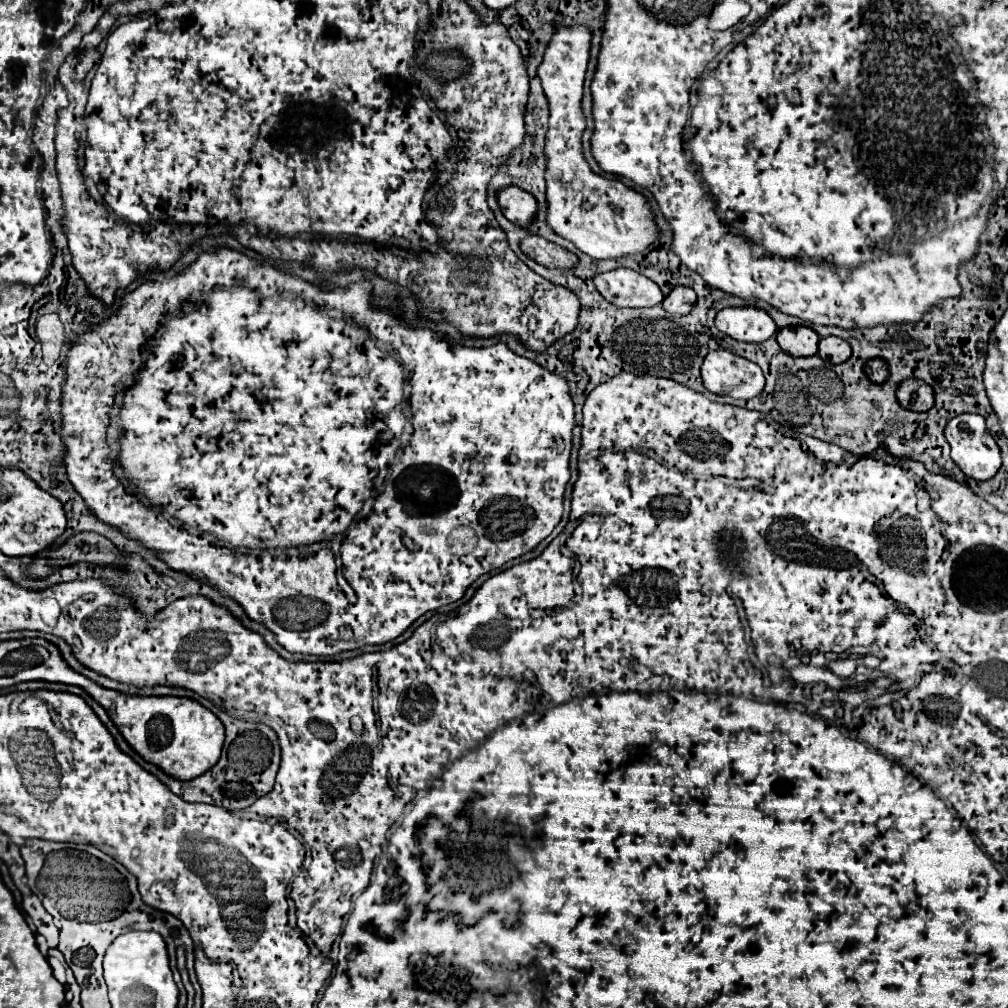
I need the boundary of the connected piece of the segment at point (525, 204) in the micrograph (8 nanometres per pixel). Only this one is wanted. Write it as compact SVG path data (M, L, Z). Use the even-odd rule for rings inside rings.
M516 186L504 188L498 194L498 204L504 210L504 216L520 228L528 228L536 218L536 210L538 210L536 198Z

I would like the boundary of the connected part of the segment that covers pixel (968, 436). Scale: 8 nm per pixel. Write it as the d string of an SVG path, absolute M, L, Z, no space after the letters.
M958 414L958 416L954 416L946 424L944 436L952 448L952 460L960 466L960 470L966 476L970 476L974 480L988 480L1000 470L1000 466L1002 466L1000 448L998 448L996 440L990 436L990 432L986 430L984 418L980 414Z

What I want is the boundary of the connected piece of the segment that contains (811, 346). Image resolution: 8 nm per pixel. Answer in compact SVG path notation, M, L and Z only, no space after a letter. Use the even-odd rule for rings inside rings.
M810 326L782 328L776 334L780 348L790 356L814 356L818 352L818 334Z

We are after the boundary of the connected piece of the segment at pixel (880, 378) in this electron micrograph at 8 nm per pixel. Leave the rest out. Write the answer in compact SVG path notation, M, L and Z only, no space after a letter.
M870 358L870 360L864 364L864 372L868 374L868 378L870 378L872 382L884 382L884 380L888 380L888 376L890 376L888 364L886 364L886 360L882 360L882 358Z

